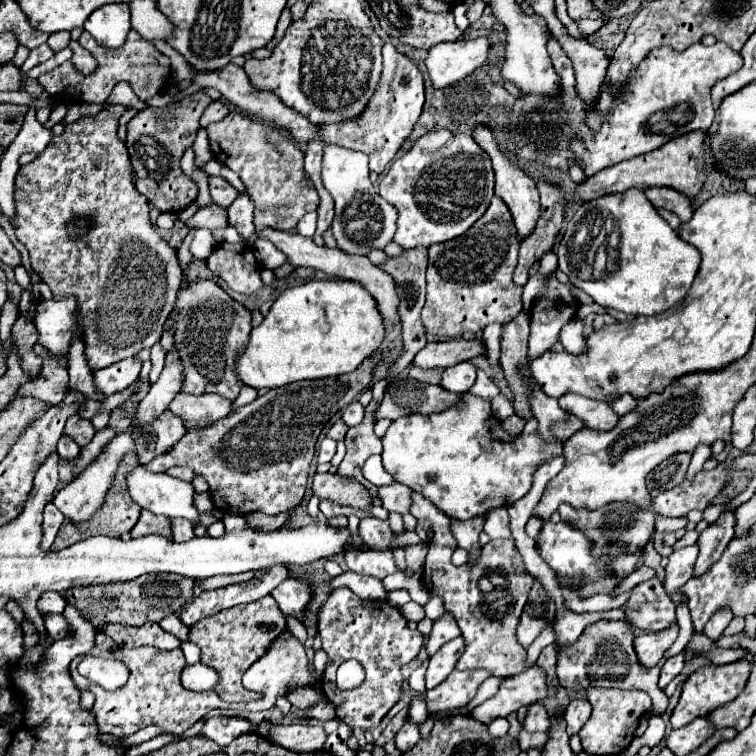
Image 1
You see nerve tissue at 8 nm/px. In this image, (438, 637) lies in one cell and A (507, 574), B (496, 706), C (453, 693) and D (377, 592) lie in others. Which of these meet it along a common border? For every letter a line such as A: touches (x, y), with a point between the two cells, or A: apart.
A: touches (455, 620)
B: apart
C: apart
D: apart

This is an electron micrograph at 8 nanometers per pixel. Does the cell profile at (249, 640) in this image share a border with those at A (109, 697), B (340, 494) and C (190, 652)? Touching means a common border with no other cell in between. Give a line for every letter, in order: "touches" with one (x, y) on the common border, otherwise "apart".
A: touches (227, 701)
B: apart
C: touches (198, 646)

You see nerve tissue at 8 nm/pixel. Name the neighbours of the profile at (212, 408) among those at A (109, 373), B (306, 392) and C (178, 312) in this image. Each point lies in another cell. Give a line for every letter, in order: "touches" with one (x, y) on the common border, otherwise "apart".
A: apart
B: touches (212, 421)
C: touches (208, 391)

